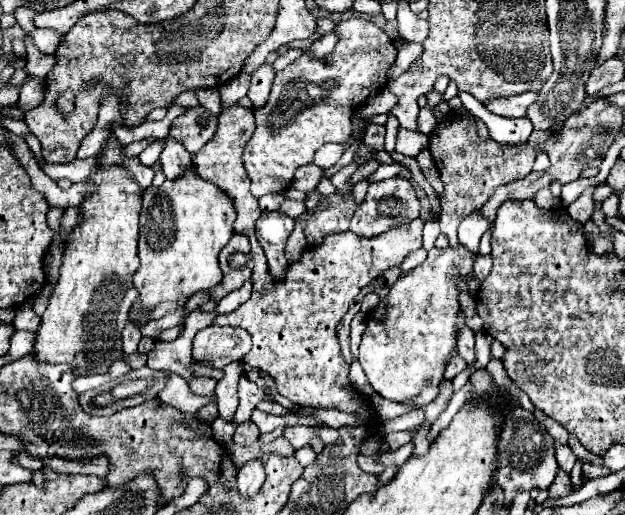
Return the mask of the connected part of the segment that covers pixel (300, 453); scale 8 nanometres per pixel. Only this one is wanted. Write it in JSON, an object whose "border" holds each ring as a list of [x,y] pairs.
{"border":[[[304,446],[300,450],[296,450],[296,460],[302,464],[302,466],[308,466],[316,460],[316,452],[312,446]]]}

